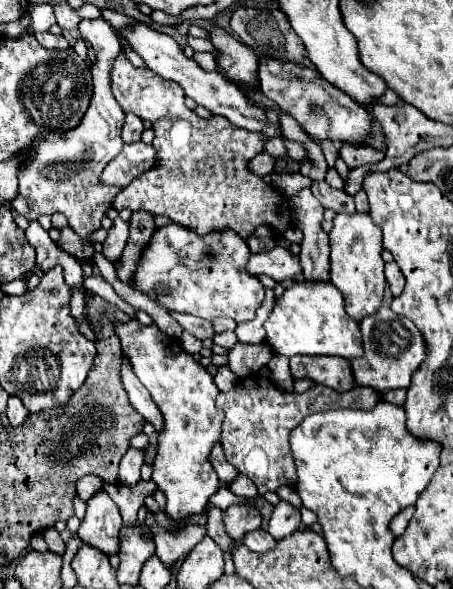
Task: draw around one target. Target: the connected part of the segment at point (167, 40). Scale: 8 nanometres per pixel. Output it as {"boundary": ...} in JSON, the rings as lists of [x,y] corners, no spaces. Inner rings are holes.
{"boundary":[[[136,23],[132,29],[124,29],[122,35],[128,39],[128,43],[132,45],[132,49],[144,59],[144,63],[158,75],[162,75],[164,79],[170,79],[170,81],[176,81],[184,93],[188,97],[192,97],[198,105],[206,107],[210,113],[214,115],[222,115],[226,117],[232,125],[240,127],[240,129],[246,129],[246,131],[254,131],[254,133],[260,133],[268,139],[272,137],[282,137],[284,139],[284,147],[286,147],[286,153],[292,161],[310,161],[310,155],[306,153],[304,145],[302,143],[296,143],[296,141],[290,141],[282,135],[282,129],[280,125],[272,125],[268,119],[266,119],[266,111],[262,107],[258,107],[256,103],[252,103],[232,81],[228,81],[226,77],[222,77],[218,71],[204,71],[194,59],[188,59],[182,49],[178,47],[178,43],[170,37],[170,35],[164,35],[164,33],[158,33],[150,27],[146,27],[144,23]]]}

